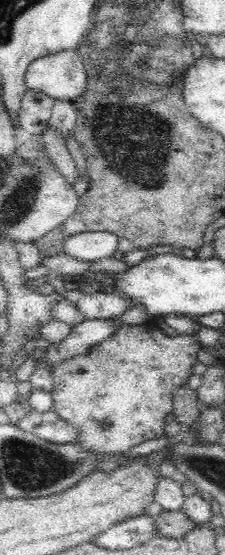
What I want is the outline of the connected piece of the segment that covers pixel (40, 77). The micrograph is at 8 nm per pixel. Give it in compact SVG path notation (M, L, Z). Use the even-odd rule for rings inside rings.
M64 50L32 61L24 73L24 83L27 90L44 92L55 100L73 103L84 93L88 84L88 76L78 50Z

